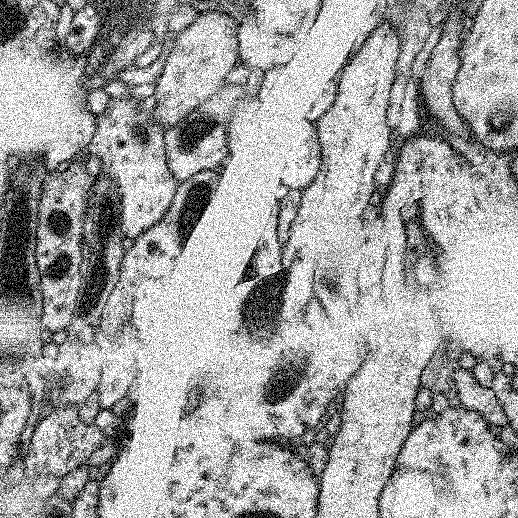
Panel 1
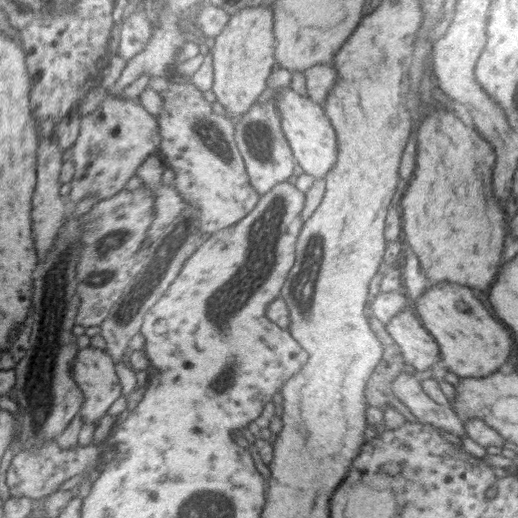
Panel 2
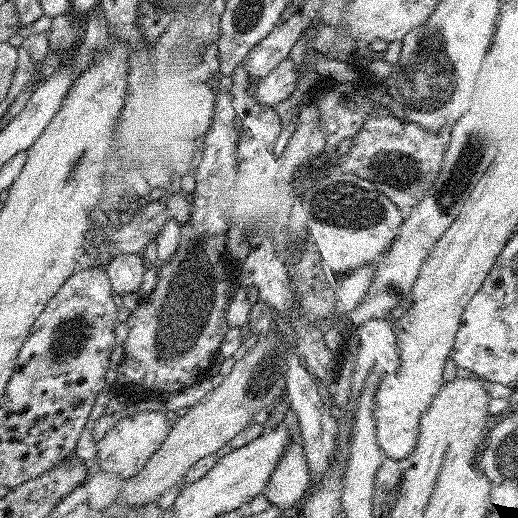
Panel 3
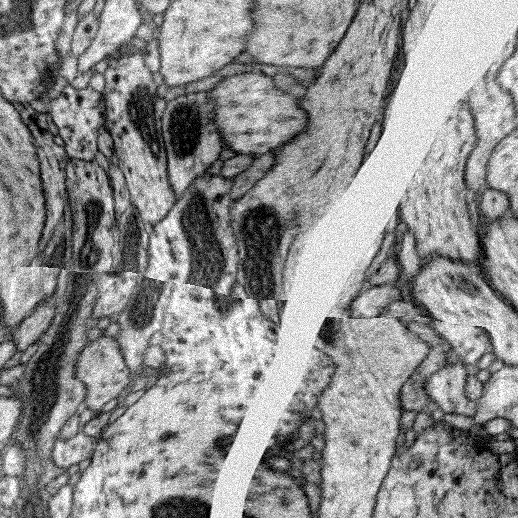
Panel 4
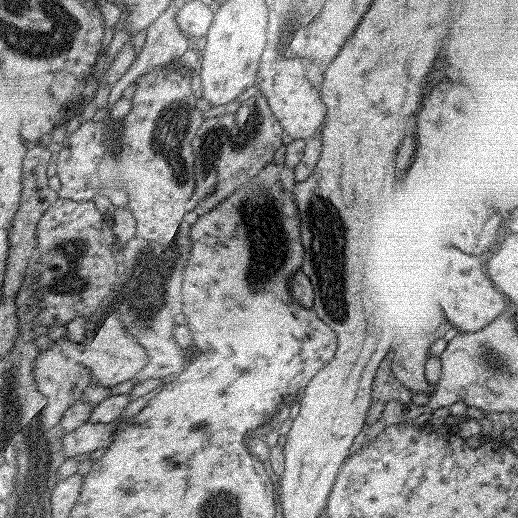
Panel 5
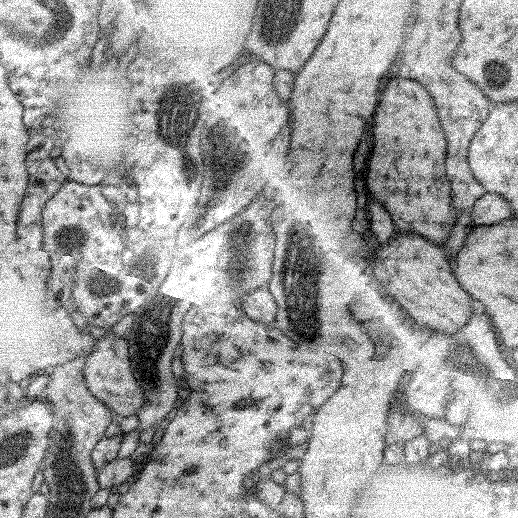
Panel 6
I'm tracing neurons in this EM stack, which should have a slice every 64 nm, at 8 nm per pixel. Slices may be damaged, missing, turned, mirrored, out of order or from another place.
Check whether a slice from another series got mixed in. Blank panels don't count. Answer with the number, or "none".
3

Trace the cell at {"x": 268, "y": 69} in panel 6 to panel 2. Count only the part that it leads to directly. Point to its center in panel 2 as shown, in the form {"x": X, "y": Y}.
{"x": 308, "y": 134}

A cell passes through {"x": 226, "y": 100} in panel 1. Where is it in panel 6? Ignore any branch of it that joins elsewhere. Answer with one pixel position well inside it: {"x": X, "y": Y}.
{"x": 236, "y": 166}

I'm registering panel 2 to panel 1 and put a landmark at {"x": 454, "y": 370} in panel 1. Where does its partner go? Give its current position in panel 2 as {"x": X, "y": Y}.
{"x": 398, "y": 382}

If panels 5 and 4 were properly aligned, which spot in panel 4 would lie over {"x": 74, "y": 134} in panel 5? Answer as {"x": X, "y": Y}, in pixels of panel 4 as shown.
{"x": 60, "y": 102}

